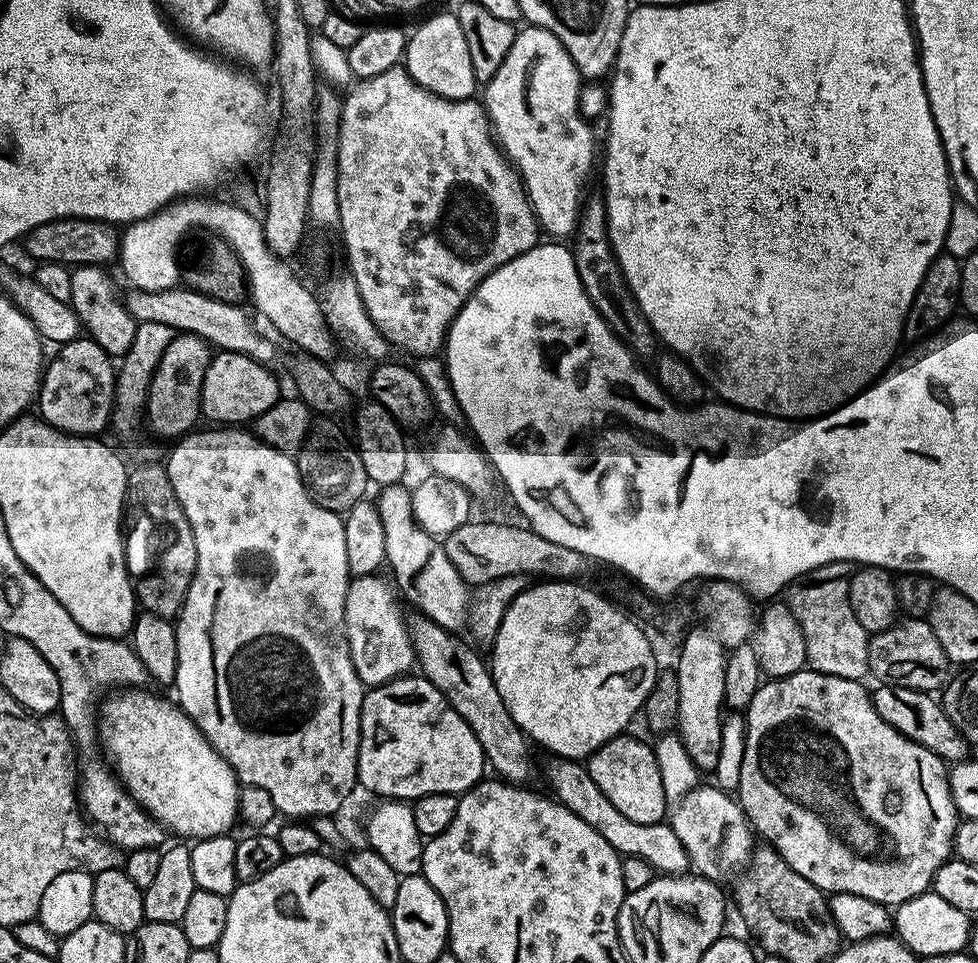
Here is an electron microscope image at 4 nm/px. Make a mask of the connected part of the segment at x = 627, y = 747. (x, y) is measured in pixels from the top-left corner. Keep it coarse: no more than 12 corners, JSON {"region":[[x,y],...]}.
{"region":[[615,736],[586,761],[626,818],[659,824],[670,802],[656,753]]}

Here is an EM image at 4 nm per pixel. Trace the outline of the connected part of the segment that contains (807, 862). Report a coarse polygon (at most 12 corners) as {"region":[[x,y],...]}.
{"region":[[765,679],[738,801],[825,894],[953,855],[949,769],[859,680]]}

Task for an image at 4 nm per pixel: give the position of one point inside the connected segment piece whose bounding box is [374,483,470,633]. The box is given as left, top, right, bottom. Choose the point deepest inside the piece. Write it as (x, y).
(424, 575)

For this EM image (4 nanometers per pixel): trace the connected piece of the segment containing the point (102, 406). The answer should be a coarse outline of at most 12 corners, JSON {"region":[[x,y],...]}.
{"region":[[91,338],[59,345],[39,415],[74,436],[109,427],[113,357]]}

